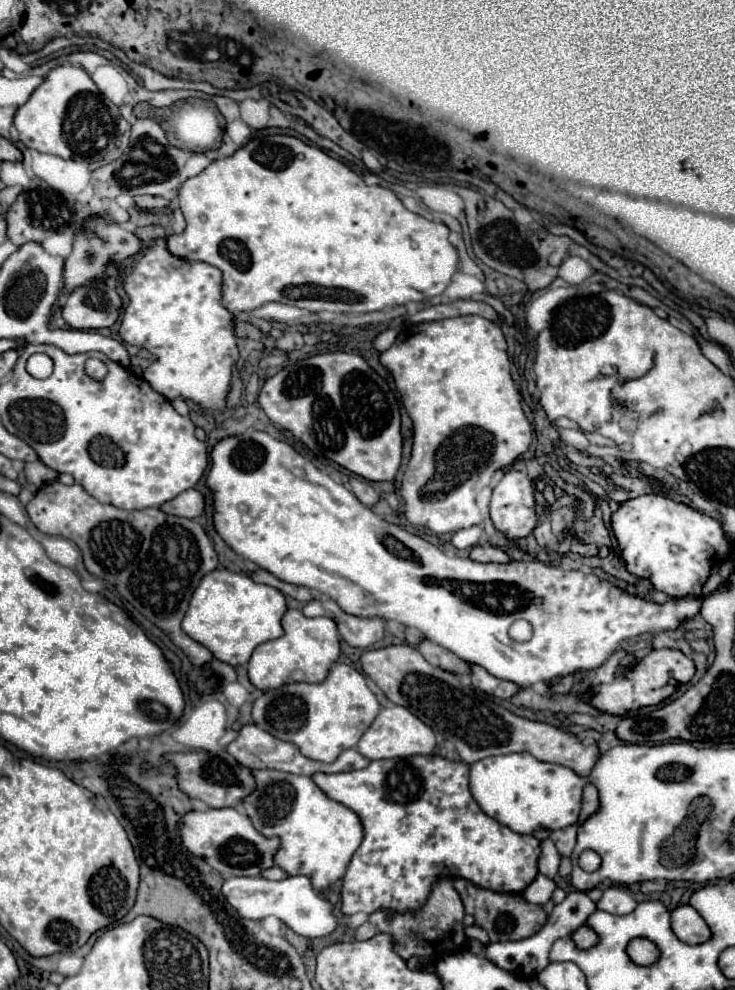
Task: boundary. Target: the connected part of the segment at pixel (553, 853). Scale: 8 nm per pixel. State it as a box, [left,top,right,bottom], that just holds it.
[538,839,560,879]

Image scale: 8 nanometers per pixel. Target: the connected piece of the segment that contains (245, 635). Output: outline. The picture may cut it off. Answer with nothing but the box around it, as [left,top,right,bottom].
[182,569,286,667]

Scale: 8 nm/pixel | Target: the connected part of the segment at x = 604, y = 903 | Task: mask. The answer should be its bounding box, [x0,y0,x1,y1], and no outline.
[596,887,638,915]

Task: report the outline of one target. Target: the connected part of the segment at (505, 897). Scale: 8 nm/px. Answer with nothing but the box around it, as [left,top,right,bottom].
[454,879,546,941]

